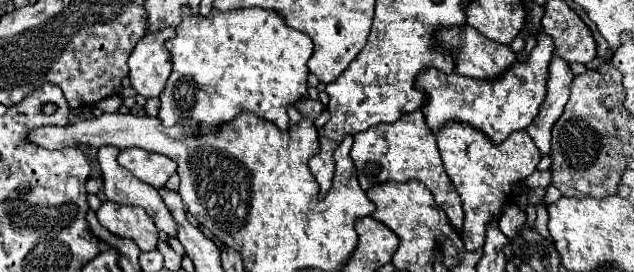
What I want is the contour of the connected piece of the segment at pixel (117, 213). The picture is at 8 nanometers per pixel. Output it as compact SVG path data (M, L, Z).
M104 201L96 211L98 221L110 233L136 241L140 251L154 251L158 243L158 229L142 207L118 205Z

